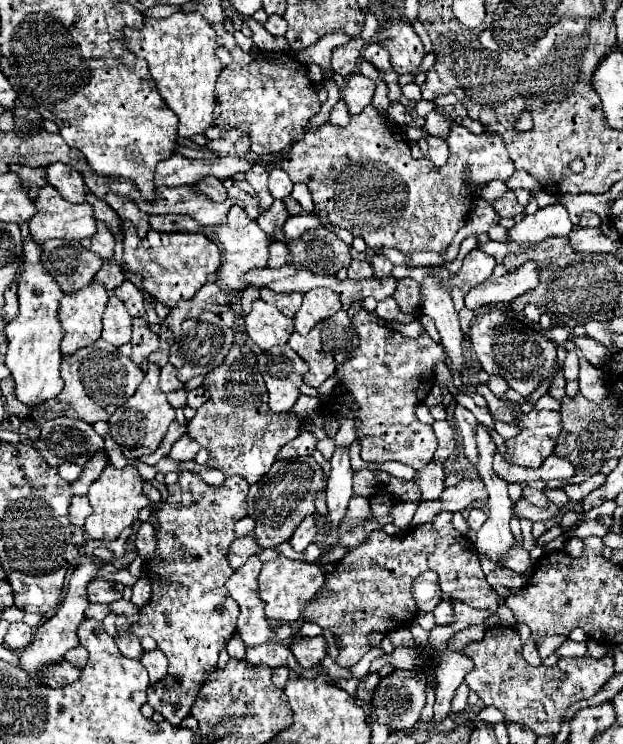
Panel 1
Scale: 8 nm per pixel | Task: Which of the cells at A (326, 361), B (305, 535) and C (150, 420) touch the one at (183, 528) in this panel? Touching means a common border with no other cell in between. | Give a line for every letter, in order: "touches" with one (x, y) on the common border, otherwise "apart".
A: apart
B: apart
C: apart

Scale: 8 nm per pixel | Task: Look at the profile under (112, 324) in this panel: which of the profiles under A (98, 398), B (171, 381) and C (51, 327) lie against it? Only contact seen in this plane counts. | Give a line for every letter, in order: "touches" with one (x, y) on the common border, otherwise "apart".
A: touches (108, 342)
B: apart
C: apart

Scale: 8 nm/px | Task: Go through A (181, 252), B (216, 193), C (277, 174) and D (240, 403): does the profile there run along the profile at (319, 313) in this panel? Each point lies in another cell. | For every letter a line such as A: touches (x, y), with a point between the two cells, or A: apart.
A: apart
B: apart
C: apart
D: apart

